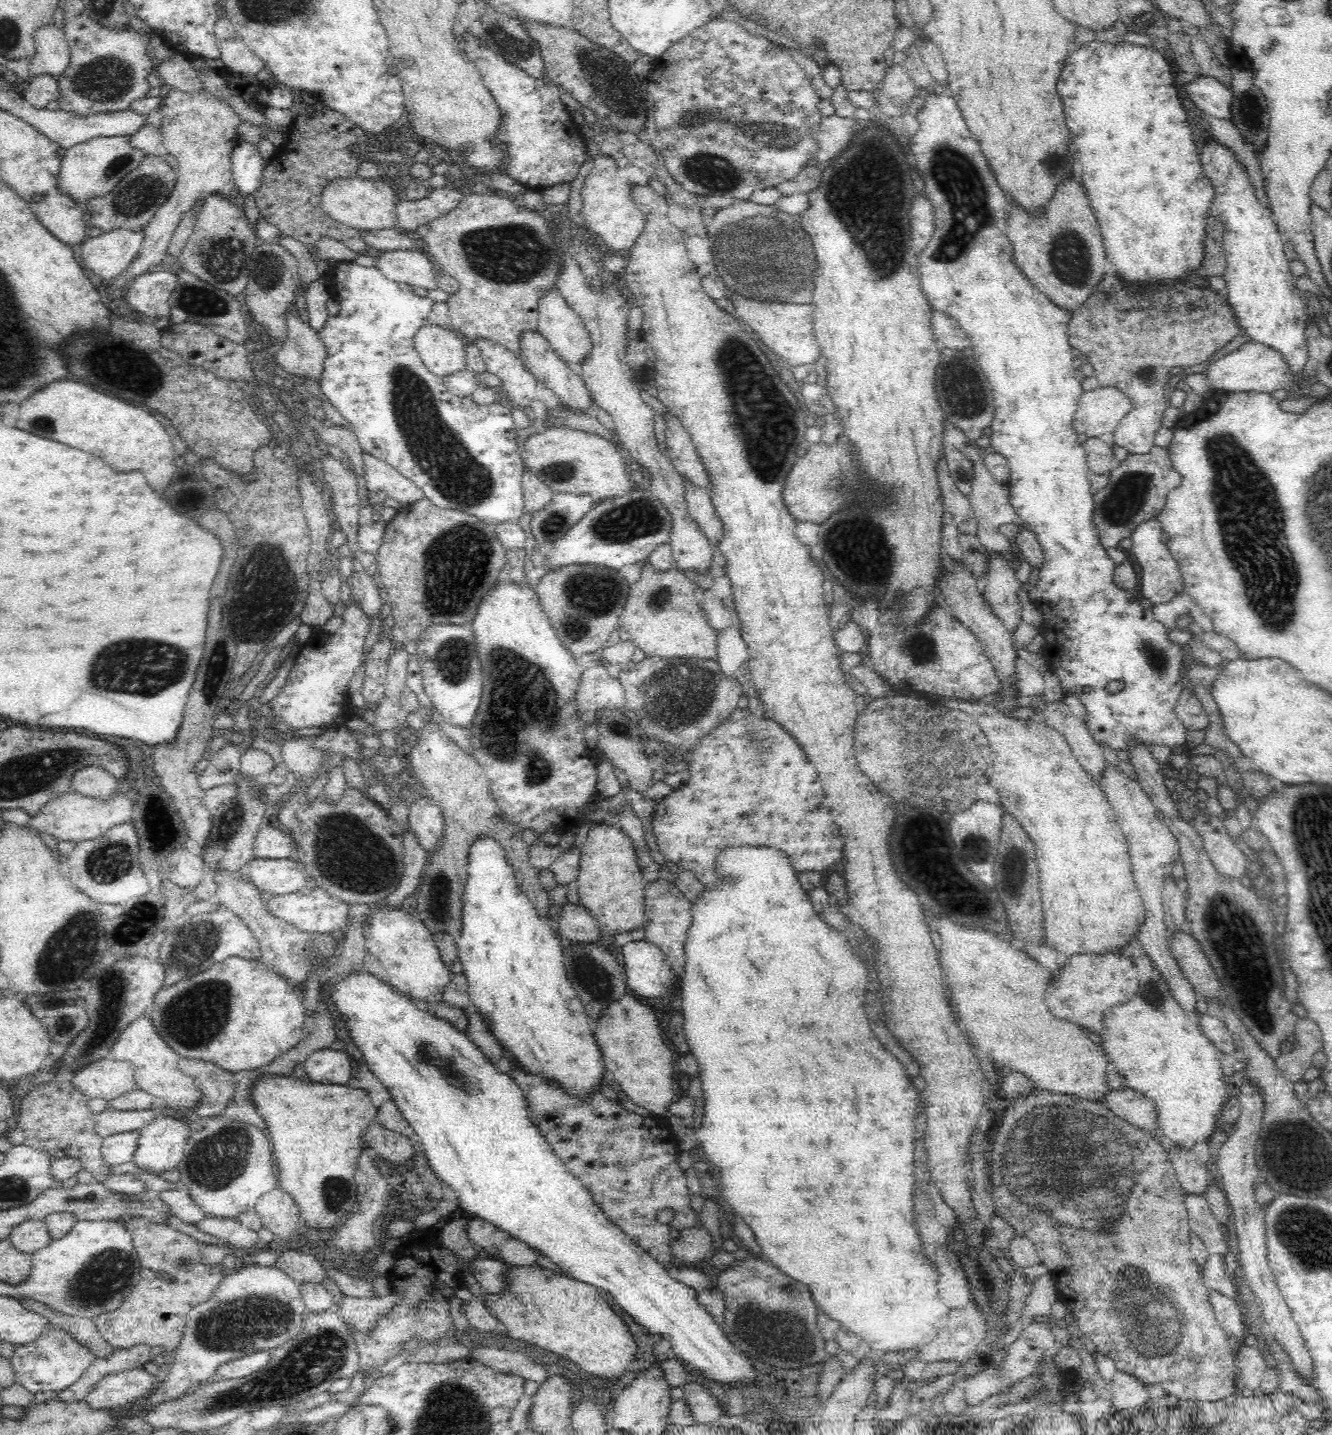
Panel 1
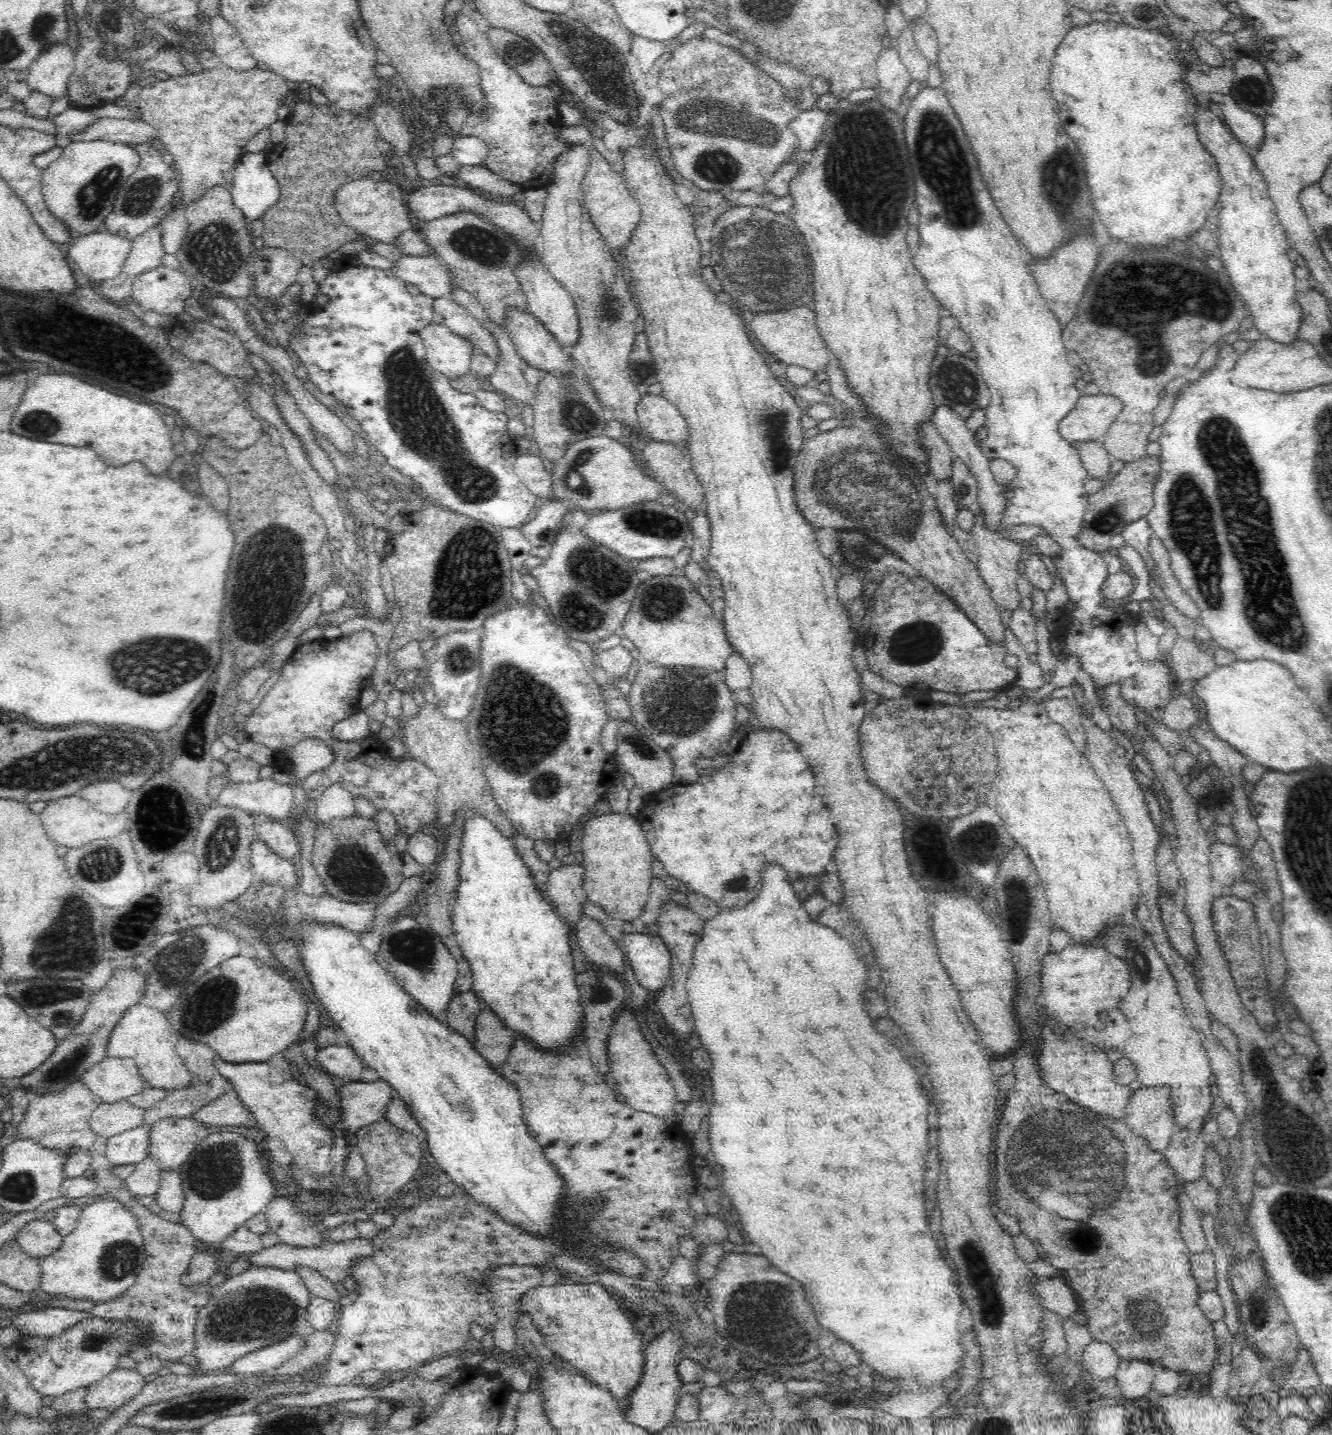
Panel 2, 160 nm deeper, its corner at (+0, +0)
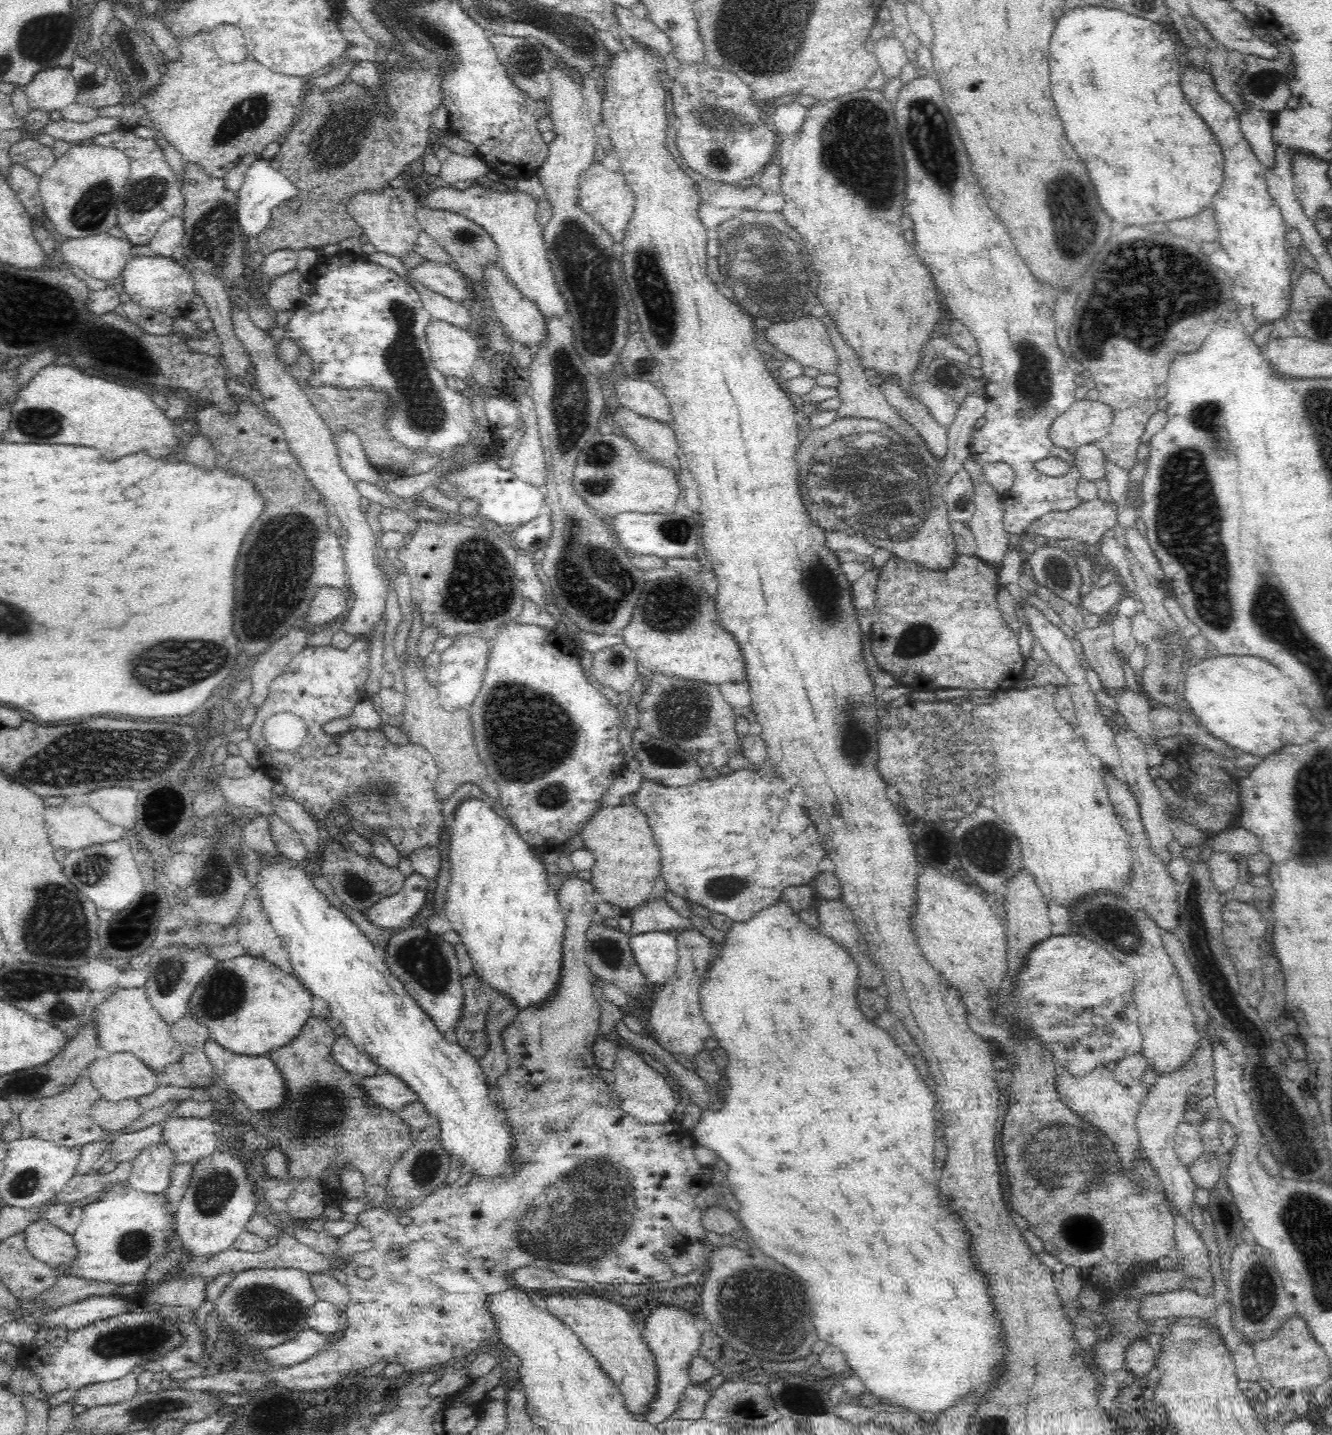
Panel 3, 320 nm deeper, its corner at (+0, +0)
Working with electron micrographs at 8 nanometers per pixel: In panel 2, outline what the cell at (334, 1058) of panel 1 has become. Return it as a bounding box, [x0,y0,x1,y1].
[316,1044,367,1081]

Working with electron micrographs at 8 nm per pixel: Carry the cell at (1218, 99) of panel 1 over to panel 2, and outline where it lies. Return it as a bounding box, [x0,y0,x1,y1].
[1209,94,1264,153]

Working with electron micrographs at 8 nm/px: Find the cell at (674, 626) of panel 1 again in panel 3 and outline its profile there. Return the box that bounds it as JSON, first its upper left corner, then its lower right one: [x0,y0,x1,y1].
[623,579,747,686]

